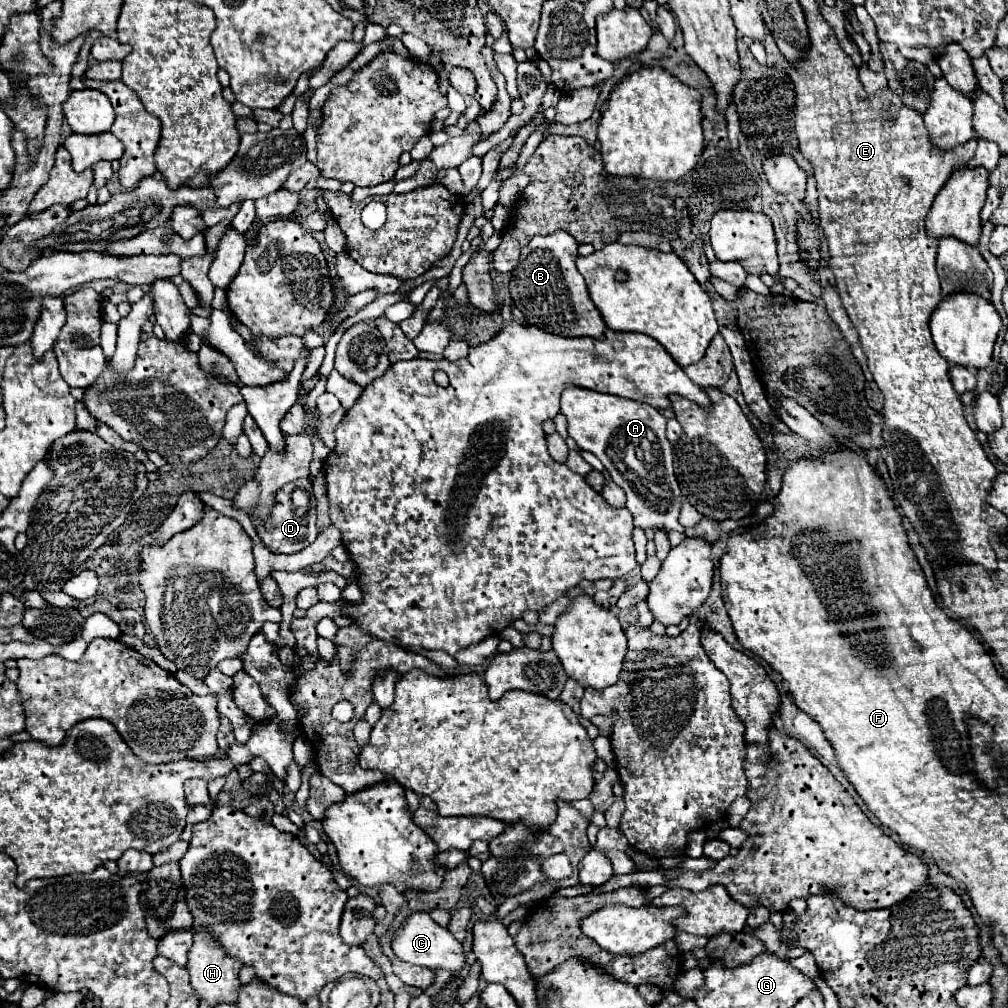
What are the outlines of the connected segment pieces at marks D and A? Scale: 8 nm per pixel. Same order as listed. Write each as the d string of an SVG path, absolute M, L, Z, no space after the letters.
M309 478L295 480L291 484L281 486L281 490L275 492L275 504L271 508L271 514L269 518L259 522L257 534L265 544L265 548L271 550L273 554L295 554L315 542L317 538L315 520L317 520L317 512L315 512L315 496L311 482Z
M571 386L561 394L561 414L567 418L569 436L577 446L595 454L611 474L611 480L625 490L627 508L635 518L635 526L643 530L685 530L677 522L683 496L673 472L673 448L665 438L667 420L657 408Z

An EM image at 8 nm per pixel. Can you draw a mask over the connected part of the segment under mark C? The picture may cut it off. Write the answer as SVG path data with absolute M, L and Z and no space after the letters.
M427 912L409 914L407 920L393 932L391 948L403 962L425 966L425 968L431 968L431 970L443 968L443 970L449 970L449 972L459 972L465 966L461 942L455 940L453 934L447 928L433 922L433 918Z

